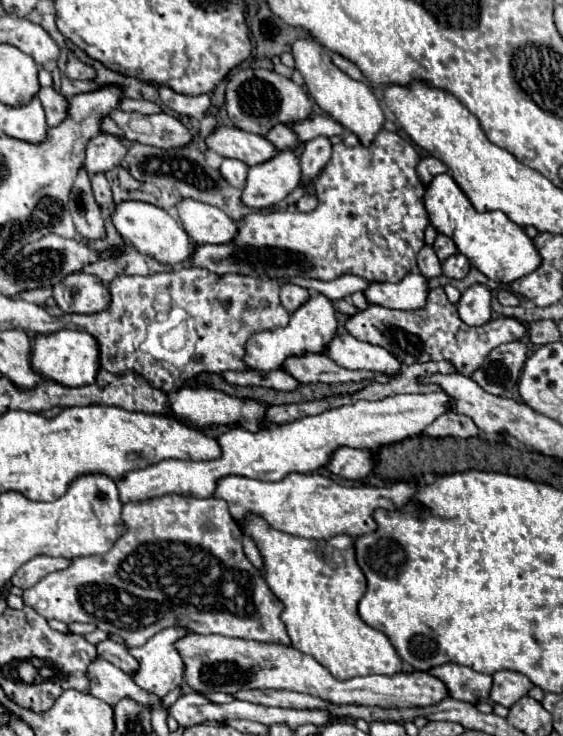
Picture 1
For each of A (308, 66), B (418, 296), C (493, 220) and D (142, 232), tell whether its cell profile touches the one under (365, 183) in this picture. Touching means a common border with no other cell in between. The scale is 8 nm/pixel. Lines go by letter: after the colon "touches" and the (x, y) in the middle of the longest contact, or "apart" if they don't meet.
A: touches (372, 140)
B: touches (395, 281)
C: touches (424, 206)
D: touches (191, 253)

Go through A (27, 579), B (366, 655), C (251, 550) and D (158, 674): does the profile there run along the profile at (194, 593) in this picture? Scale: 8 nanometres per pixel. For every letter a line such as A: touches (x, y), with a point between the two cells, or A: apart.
A: touches (49, 573)
B: touches (280, 601)
C: touches (246, 554)
D: touches (154, 635)

